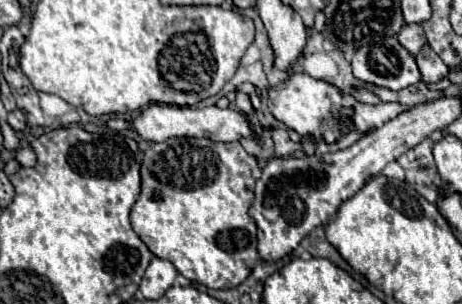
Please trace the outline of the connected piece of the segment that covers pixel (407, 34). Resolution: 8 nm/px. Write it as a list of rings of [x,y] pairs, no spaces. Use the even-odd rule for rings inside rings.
[[[404,24],[404,28],[400,28],[400,32],[398,32],[398,40],[412,54],[420,52],[420,48],[426,44],[426,36],[424,36],[424,30],[420,24]]]

